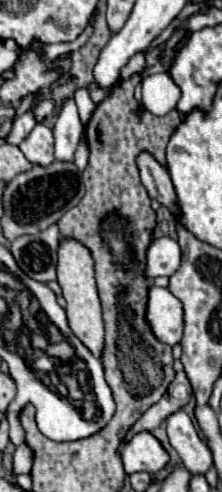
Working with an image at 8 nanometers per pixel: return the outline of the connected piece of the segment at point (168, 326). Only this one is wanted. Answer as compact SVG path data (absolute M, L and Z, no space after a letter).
M150 285L146 317L154 335L162 343L166 345L180 343L184 331L184 309L182 303L168 289Z

